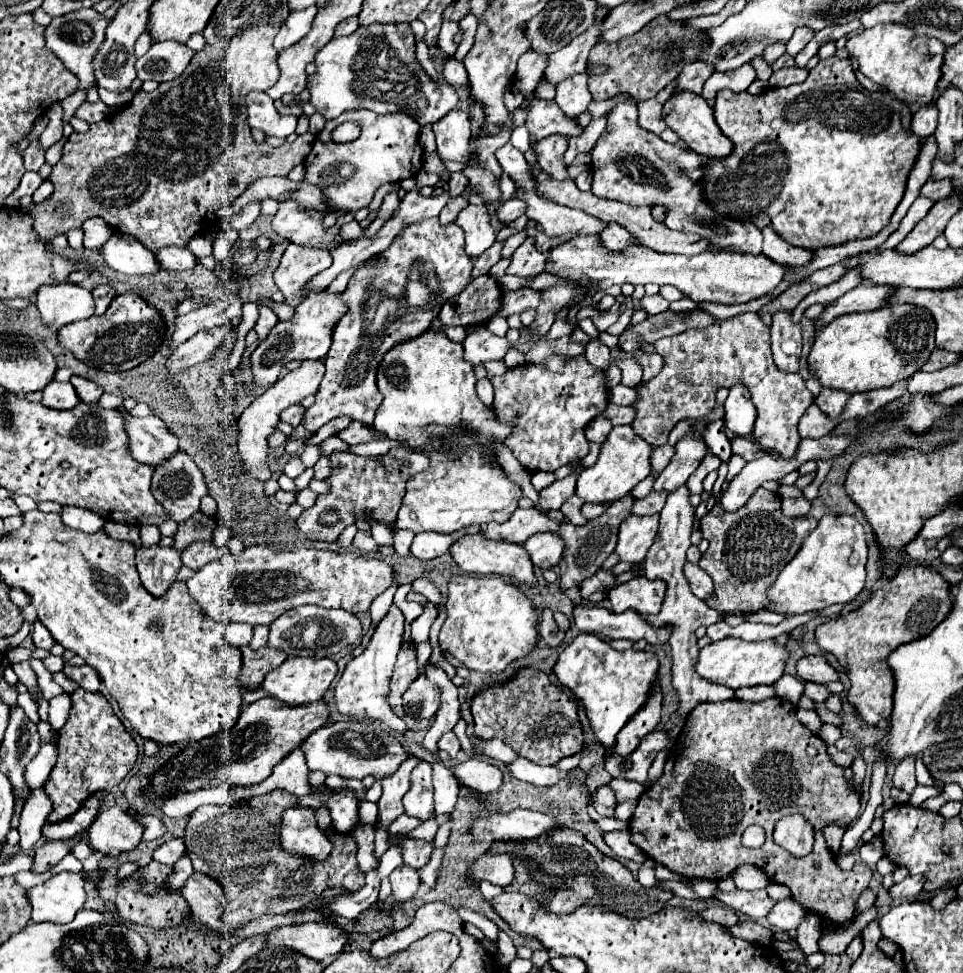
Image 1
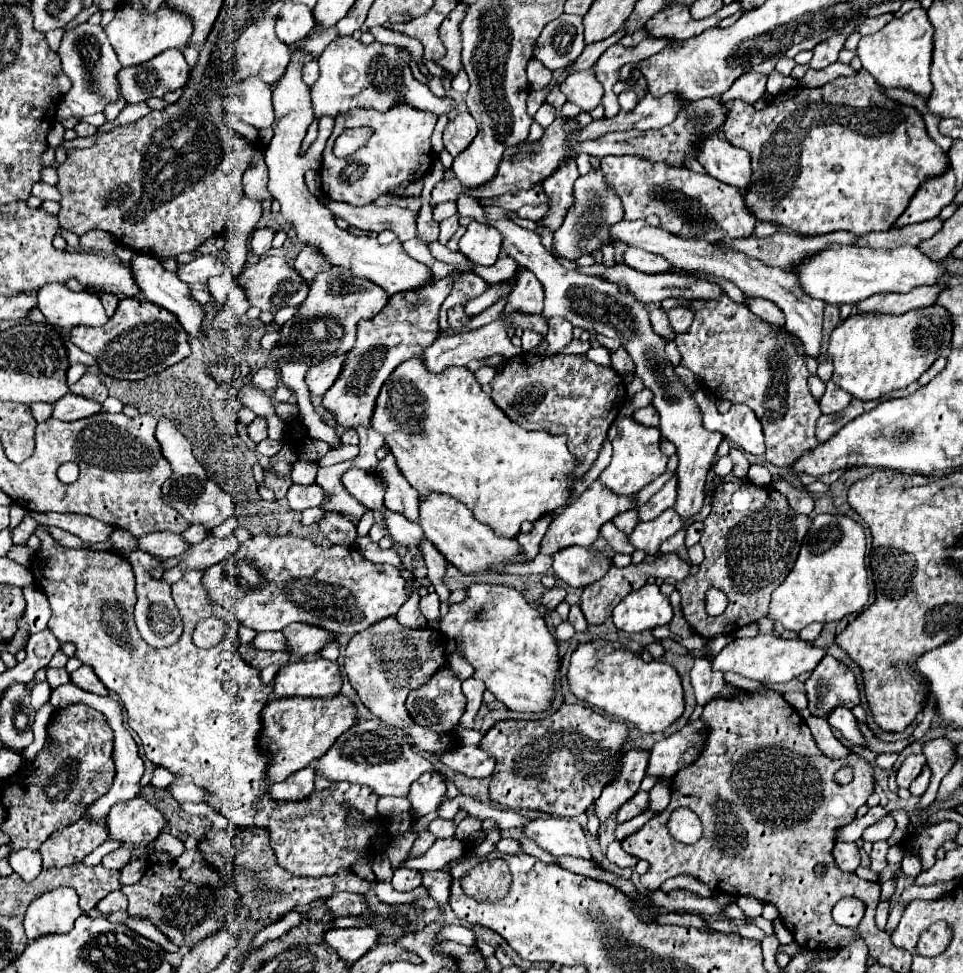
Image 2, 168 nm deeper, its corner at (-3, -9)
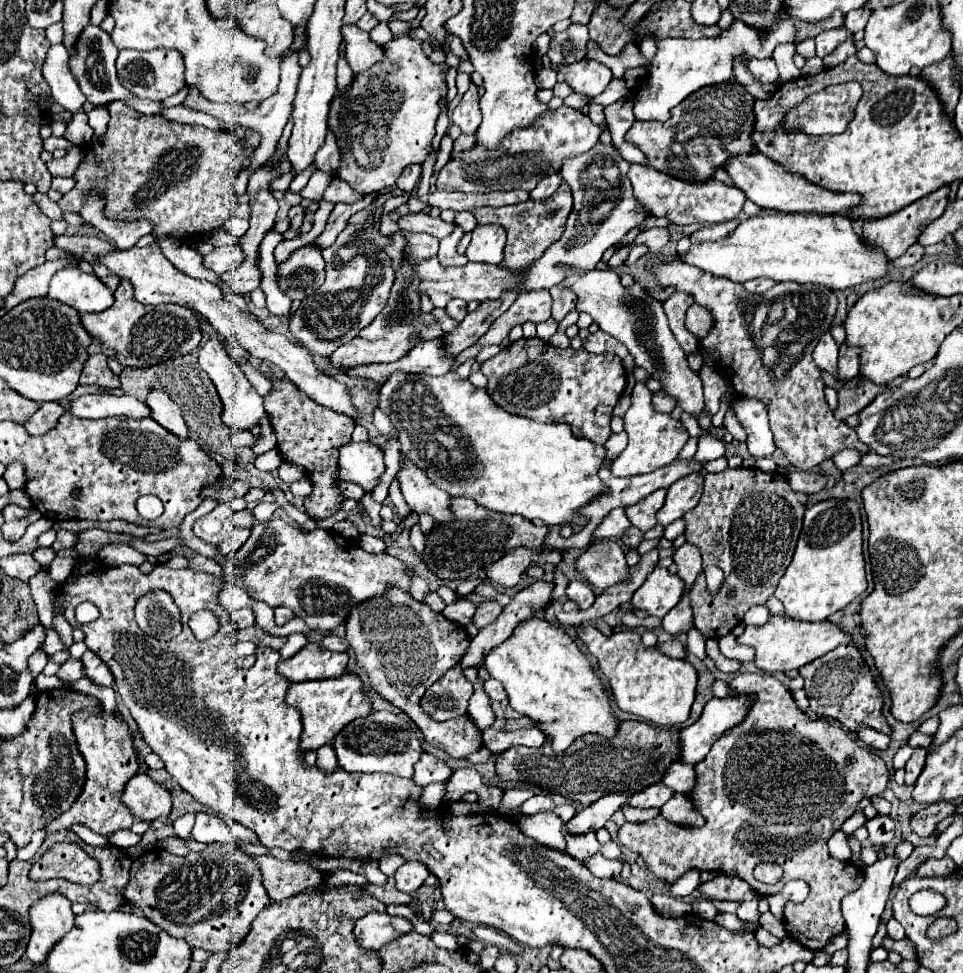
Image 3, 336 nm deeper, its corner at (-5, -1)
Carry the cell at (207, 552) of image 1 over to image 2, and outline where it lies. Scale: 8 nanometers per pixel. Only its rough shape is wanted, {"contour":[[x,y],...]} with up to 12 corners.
{"contour":[[208,535],[180,555],[180,569],[208,569],[230,557],[234,535]]}

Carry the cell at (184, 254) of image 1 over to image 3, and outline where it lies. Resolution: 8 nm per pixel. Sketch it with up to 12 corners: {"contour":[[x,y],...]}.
{"contour":[[238,243],[204,255],[204,267],[224,275],[244,261]]}

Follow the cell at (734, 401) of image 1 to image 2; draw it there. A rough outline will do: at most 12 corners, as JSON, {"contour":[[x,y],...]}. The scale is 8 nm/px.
{"contour":[[693,393],[708,431],[718,431],[738,449],[764,455],[762,425],[754,411],[732,405],[720,414],[715,399]]}

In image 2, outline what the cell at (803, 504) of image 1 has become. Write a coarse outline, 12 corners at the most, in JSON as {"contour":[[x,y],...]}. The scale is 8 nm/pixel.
{"contour":[[788,481],[772,483],[796,513],[810,515],[814,499],[804,487]]}

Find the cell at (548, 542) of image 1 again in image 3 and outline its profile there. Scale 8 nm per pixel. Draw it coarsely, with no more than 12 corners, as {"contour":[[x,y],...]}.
{"contour":[[602,539],[574,561],[600,591],[628,577],[616,539]]}

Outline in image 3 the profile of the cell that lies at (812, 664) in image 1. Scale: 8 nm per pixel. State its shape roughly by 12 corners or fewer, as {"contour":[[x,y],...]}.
{"contour":[[852,643],[800,667],[818,717],[890,735]]}

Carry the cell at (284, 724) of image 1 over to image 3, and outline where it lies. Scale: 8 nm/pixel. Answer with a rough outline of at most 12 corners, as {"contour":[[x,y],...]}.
{"contour":[[358,675],[292,683],[300,751],[328,745],[370,713]]}

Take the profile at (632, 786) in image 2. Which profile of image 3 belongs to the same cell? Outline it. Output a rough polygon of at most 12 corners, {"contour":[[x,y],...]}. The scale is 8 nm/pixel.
{"contour":[[604,795],[576,813],[566,831],[580,835],[604,823],[628,795]]}

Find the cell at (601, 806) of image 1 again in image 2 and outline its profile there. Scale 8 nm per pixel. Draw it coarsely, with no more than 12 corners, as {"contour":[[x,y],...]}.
{"contour":[[638,791],[616,813],[618,823],[630,821],[650,807],[648,791]]}

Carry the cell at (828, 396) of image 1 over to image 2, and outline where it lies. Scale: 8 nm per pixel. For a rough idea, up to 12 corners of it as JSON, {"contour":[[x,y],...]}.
{"contour":[[828,381],[820,399],[822,413],[842,411],[852,395]]}

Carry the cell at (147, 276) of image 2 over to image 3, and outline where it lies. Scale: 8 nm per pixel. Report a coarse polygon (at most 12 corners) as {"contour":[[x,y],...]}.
{"contour":[[210,335],[198,363],[214,381],[232,433],[266,415],[264,399],[232,363],[222,337]]}

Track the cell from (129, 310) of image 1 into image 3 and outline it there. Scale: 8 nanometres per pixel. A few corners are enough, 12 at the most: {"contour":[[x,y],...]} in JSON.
{"contour":[[134,299],[80,315],[122,367],[152,367],[202,341],[190,309]]}

